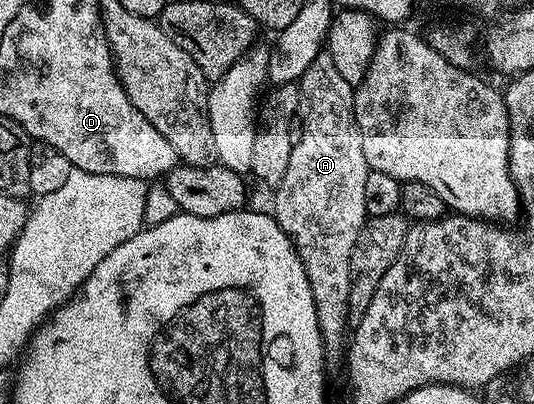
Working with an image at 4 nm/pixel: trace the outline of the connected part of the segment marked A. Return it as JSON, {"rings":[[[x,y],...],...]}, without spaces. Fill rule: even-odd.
{"rings":[[[321,50],[317,57],[310,62],[310,66],[306,66],[306,74],[302,74],[302,78],[298,82],[300,86],[300,110],[298,113],[299,123],[302,125],[299,136],[295,137],[292,145],[292,153],[290,154],[290,162],[286,162],[286,174],[282,178],[282,182],[275,189],[276,192],[276,212],[274,219],[278,222],[281,233],[288,237],[289,245],[294,249],[296,259],[302,262],[304,267],[304,276],[310,278],[310,294],[312,295],[312,310],[318,318],[318,330],[322,341],[322,360],[325,365],[341,363],[342,357],[346,352],[346,333],[350,328],[350,317],[348,314],[348,299],[350,298],[350,254],[354,254],[354,242],[358,242],[358,234],[364,229],[365,220],[369,219],[366,210],[366,174],[370,171],[366,158],[362,154],[362,138],[360,131],[356,125],[356,115],[354,114],[354,85],[346,82],[346,78],[342,78],[342,74],[338,74],[338,70],[334,67],[334,58],[330,58],[330,54],[326,50]]]}

